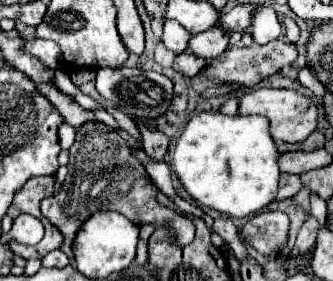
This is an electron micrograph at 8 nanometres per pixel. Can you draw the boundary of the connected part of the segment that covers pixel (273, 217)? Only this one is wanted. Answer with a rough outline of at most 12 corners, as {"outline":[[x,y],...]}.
{"outline":[[258,213],[242,237],[264,257],[288,243],[288,215]]}

